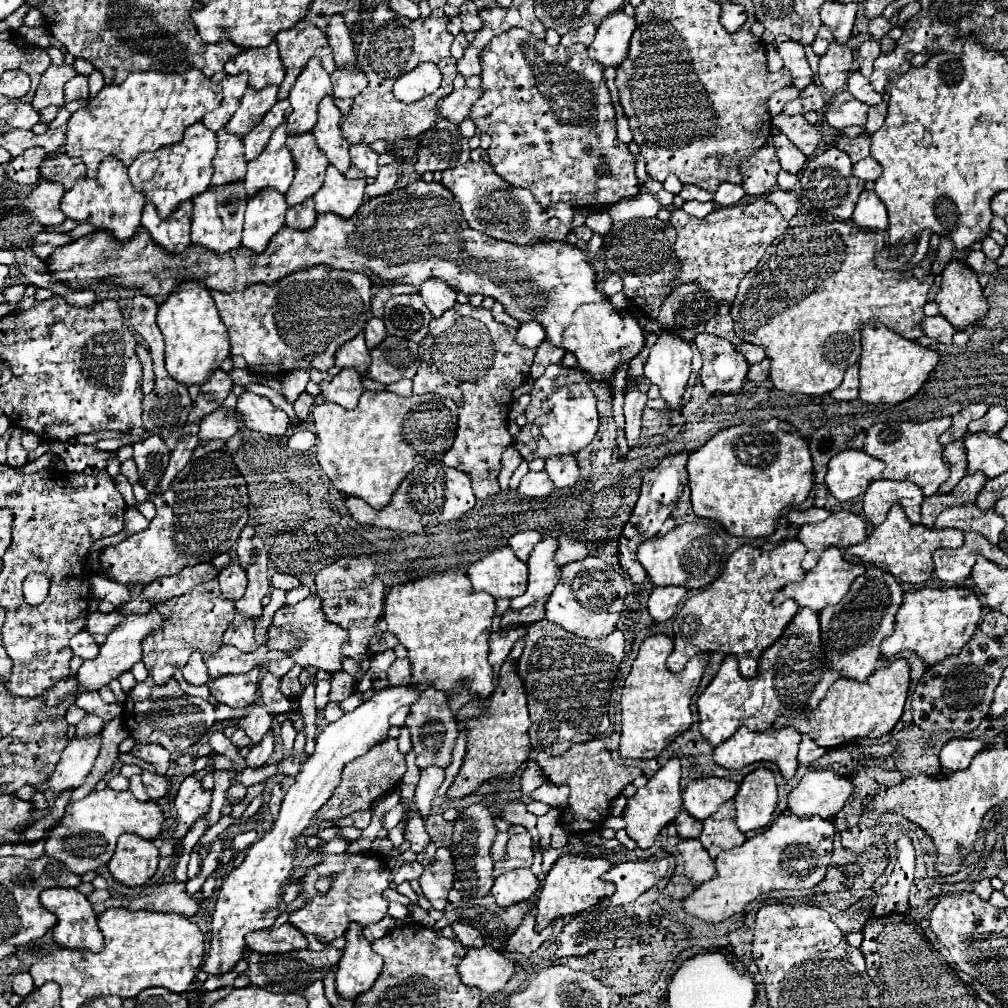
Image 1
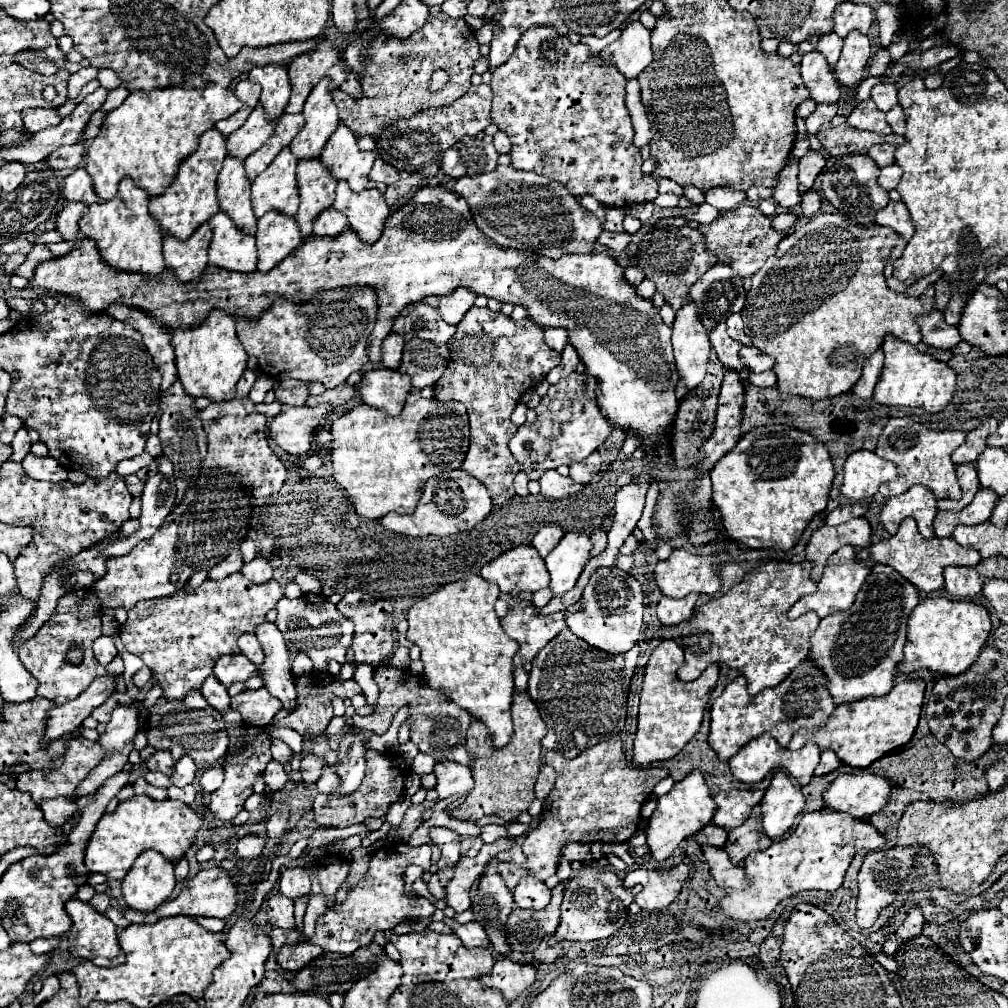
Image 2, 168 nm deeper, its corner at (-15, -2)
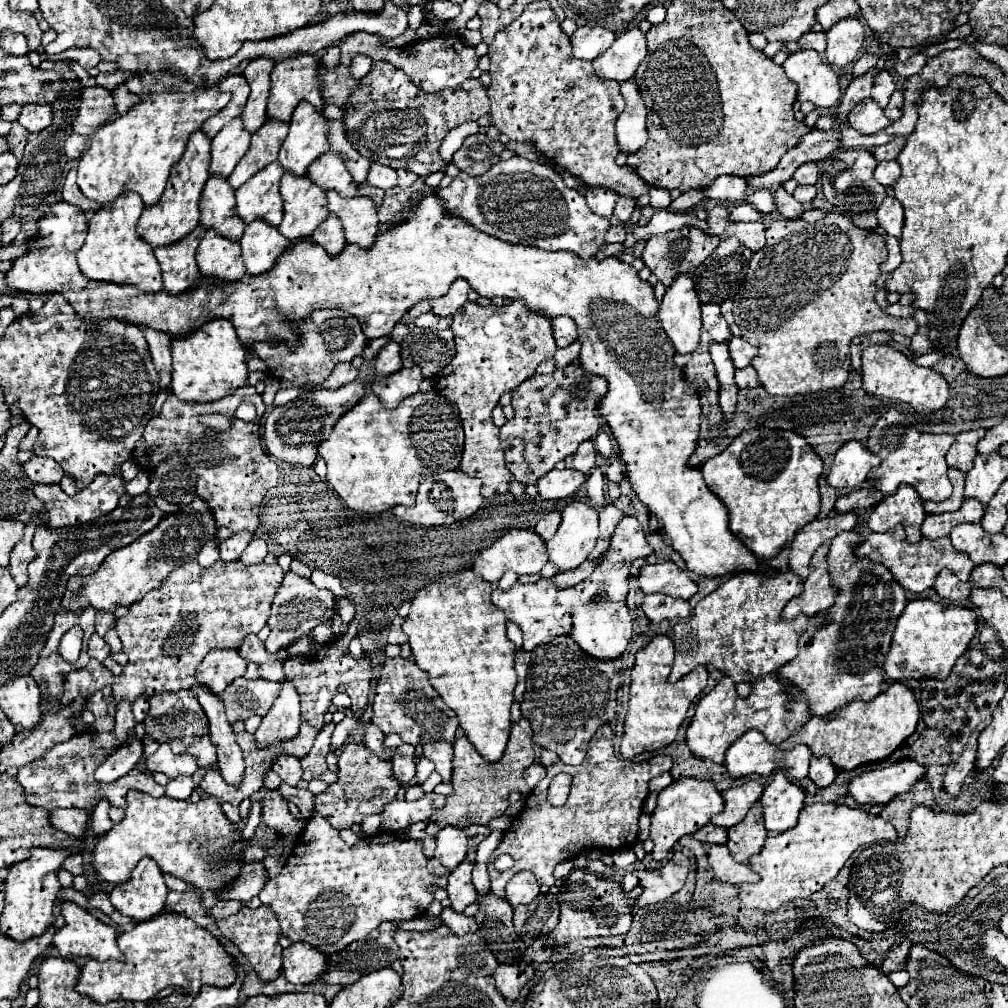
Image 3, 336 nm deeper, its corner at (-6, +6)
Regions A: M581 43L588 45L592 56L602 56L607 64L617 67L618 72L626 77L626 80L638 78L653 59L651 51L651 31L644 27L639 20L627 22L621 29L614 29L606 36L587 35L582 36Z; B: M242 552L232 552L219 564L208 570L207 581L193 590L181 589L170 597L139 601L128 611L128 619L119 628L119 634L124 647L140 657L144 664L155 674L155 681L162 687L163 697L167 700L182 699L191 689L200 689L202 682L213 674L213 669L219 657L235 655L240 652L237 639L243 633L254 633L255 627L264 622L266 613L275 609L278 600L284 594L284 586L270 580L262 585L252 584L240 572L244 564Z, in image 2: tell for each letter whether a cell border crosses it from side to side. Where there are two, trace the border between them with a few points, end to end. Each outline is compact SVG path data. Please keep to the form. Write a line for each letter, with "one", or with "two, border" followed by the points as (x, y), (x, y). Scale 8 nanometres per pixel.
A: two, border (621, 29), (619, 37), (598, 53)
B: two, border (238, 572), (232, 572), (219, 580), (207, 580)

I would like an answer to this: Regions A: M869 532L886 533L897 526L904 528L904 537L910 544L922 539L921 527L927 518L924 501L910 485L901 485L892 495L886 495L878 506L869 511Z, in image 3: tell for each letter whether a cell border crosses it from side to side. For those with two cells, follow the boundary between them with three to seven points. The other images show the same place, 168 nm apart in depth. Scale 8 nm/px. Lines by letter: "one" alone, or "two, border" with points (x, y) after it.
A: one

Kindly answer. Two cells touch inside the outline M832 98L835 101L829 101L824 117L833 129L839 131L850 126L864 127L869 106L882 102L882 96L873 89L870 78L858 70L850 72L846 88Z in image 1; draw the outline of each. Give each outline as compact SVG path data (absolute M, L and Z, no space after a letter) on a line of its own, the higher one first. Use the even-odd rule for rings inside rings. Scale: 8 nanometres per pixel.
M858 70L850 72L845 89L853 95L854 99L858 99L868 106L877 105L882 102L882 96L873 89L870 78L866 78Z
M846 89L836 93L832 97L835 101L829 101L829 108L825 114L827 123L836 130L845 127L858 126L864 127L868 119L869 106L858 99Z

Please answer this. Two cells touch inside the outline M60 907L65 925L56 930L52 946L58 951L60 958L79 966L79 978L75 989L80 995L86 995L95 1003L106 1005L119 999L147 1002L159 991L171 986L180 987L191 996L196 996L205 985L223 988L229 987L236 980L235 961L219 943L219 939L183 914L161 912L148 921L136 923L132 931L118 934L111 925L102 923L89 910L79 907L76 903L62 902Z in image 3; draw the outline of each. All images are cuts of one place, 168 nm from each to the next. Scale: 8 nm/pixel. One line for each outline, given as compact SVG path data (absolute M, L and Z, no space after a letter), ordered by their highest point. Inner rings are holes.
M70 901L62 902L60 907L65 919L65 925L56 930L52 939L52 946L58 951L60 958L77 964L79 968L84 966L88 959L96 959L99 962L107 960L125 962L126 957L119 949L118 933L115 928L102 923L89 910L79 907L76 903L70 903Z
M161 912L156 917L142 921L142 923L136 923L134 926L132 931L118 934L117 942L121 953L124 953L126 957L125 962L86 960L84 966L79 969L78 983L75 987L80 995L86 995L101 1005L119 999L131 1002L147 1002L166 987L180 987L191 996L196 996L201 991L201 987L205 985L223 988L229 987L236 980L237 971L234 968L233 957L228 955L217 937L204 927L200 927L193 919L180 913Z

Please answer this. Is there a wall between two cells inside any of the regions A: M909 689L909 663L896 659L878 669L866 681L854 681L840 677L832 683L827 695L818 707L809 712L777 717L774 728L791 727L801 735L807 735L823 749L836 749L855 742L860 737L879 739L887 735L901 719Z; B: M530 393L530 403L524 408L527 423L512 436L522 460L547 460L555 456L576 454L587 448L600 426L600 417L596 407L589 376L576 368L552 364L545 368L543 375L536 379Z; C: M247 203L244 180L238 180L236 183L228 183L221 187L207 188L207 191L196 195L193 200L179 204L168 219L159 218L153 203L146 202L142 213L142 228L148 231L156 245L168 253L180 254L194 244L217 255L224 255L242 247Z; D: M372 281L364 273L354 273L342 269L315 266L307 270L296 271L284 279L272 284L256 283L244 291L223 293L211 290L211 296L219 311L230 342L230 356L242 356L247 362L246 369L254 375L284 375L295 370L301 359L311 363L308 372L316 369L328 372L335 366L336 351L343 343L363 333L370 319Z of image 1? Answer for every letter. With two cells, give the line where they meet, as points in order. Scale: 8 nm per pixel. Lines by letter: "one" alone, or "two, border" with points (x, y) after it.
A: one
B: one
C: two, border (192, 200), (190, 220), (190, 239), (192, 243)
D: one

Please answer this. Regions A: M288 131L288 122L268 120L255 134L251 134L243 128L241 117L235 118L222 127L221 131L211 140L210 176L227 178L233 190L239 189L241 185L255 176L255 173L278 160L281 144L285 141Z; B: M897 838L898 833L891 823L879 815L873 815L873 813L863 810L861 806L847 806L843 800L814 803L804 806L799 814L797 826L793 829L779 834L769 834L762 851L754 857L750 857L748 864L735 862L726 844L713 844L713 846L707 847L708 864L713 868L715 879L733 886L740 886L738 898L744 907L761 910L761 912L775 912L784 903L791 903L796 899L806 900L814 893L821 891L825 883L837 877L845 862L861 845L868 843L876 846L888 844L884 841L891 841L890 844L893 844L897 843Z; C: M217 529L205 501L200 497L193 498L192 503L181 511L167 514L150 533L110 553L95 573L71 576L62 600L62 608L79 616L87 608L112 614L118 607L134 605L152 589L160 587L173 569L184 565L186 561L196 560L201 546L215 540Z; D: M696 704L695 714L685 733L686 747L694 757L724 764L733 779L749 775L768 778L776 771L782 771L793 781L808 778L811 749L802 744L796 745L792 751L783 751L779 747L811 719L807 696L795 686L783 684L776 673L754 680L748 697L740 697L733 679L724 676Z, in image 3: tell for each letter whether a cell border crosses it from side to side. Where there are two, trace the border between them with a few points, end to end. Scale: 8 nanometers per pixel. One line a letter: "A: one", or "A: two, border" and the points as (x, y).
A: two, border (252, 134), (248, 148), (236, 162), (228, 178)
B: two, border (748, 864), (760, 879), (739, 885)
C: one
D: two, border (778, 746), (770, 742), (758, 730), (747, 730), (726, 749), (724, 763)

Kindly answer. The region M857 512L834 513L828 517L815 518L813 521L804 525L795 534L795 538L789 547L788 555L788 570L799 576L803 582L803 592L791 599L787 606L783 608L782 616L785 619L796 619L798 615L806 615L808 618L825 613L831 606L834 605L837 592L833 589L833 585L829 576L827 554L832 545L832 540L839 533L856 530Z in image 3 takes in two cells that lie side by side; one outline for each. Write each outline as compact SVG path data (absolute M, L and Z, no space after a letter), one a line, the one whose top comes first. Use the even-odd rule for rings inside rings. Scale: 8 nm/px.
M857 512L834 513L824 519L815 518L804 525L797 531L789 547L788 570L801 580L806 580L813 552L825 541L833 540L839 533L858 529L858 515Z
M827 540L813 552L809 574L803 582L803 592L783 608L783 618L796 619L802 614L810 618L818 613L825 613L834 605L838 593L833 589L827 563L831 545L832 540Z

